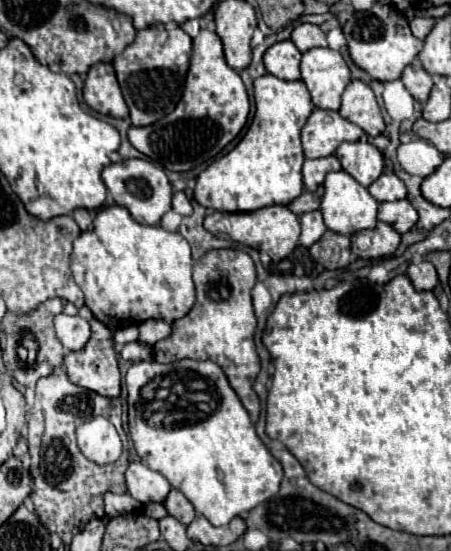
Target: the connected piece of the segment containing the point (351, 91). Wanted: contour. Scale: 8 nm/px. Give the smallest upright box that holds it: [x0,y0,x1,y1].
[339,80,385,136]

